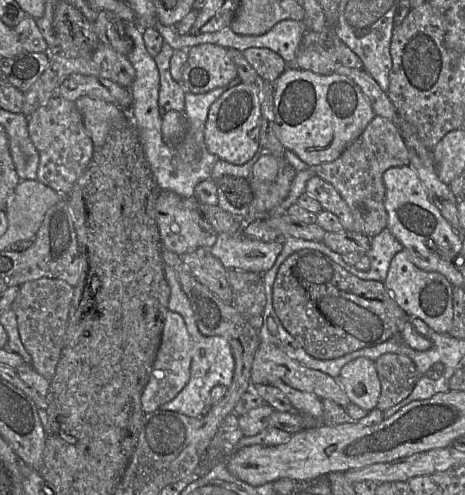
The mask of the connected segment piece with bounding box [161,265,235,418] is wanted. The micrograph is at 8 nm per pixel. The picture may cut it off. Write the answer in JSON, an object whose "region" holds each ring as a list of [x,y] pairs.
{"region":[[[165,265],[165,276],[171,288],[169,310],[180,314],[184,319],[192,338],[193,349],[191,375],[187,385],[173,400],[162,405],[161,409],[178,412],[193,418],[199,418],[206,414],[212,407],[210,397],[211,390],[217,385],[226,387],[231,385],[235,370],[235,359],[232,354],[231,346],[225,338],[220,336],[205,336],[200,332],[189,299],[182,290],[176,272],[170,266]]]}

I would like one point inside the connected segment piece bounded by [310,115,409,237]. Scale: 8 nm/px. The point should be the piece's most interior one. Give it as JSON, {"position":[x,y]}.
{"position":[357,174]}

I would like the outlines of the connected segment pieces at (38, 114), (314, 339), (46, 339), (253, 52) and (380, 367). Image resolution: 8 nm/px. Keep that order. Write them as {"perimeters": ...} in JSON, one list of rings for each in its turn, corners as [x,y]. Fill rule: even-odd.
{"perimeters":[[[[62,97],[49,99],[28,117],[28,130],[39,153],[37,179],[67,197],[87,170],[96,149],[75,103]]],[[[304,249],[293,253],[280,266],[273,284],[273,307],[286,330],[303,346],[303,348],[311,356],[322,360],[340,358],[359,349],[381,344],[393,336],[400,335],[401,326],[403,326],[405,321],[409,320],[409,316],[396,303],[383,282],[377,280],[360,279],[343,269],[339,264],[334,262],[324,253],[312,249]]],[[[43,277],[21,285],[12,304],[21,341],[32,357],[30,365],[49,381],[60,360],[73,291],[74,288],[64,280]]],[[[248,48],[242,52],[260,79],[275,83],[288,64],[276,52],[267,48]]],[[[385,353],[375,361],[375,366],[381,385],[376,408],[382,411],[406,399],[420,378],[415,363],[406,355]]]]}

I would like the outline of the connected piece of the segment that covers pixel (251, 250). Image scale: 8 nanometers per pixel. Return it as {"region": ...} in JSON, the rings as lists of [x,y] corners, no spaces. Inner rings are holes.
{"region":[[[240,232],[235,235],[218,234],[210,251],[227,270],[263,274],[273,267],[282,249],[280,238],[274,242],[262,242]]]}

